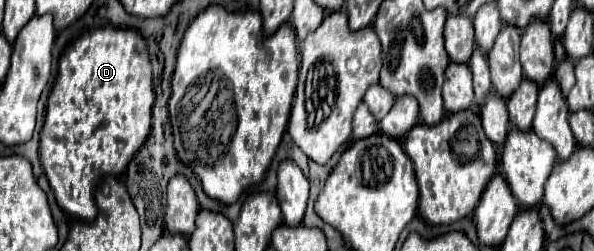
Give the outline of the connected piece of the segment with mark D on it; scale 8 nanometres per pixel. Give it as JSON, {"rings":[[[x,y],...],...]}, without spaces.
{"rings":[[[103,26],[103,28],[95,28],[87,34],[83,34],[79,40],[75,40],[67,50],[65,54],[61,56],[59,60],[59,76],[57,76],[57,82],[49,94],[49,100],[47,100],[47,114],[45,114],[45,124],[43,124],[43,130],[41,130],[41,146],[39,146],[39,156],[41,156],[41,166],[45,170],[45,176],[49,180],[49,186],[53,188],[55,192],[55,200],[57,204],[85,220],[85,222],[93,222],[93,218],[97,218],[97,204],[93,202],[93,194],[99,186],[99,180],[103,176],[119,176],[127,170],[127,164],[133,160],[133,156],[137,154],[137,150],[141,148],[141,144],[147,140],[149,132],[151,132],[151,108],[153,108],[153,102],[155,102],[155,90],[153,90],[153,80],[151,80],[151,62],[149,62],[149,52],[147,52],[147,42],[143,40],[143,36],[137,32],[137,30],[131,30],[131,28],[117,28],[117,26]]]}

